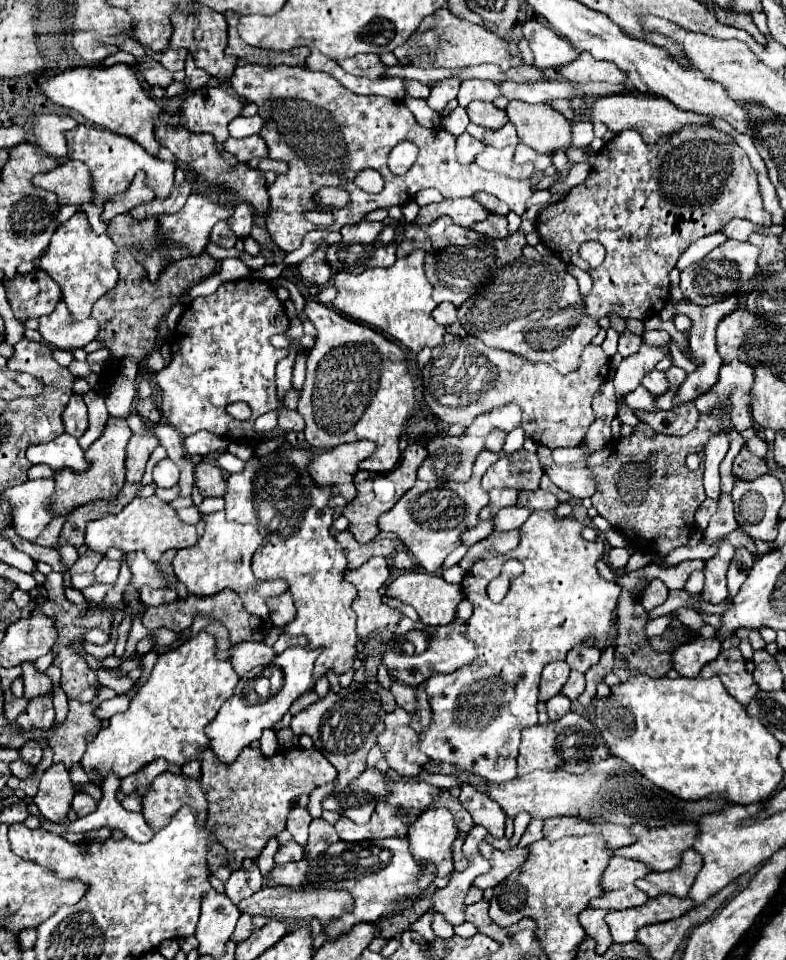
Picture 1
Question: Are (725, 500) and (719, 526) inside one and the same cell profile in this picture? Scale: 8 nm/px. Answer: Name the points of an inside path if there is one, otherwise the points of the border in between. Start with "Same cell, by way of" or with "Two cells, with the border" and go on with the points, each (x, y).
Same cell, by way of (729, 527)

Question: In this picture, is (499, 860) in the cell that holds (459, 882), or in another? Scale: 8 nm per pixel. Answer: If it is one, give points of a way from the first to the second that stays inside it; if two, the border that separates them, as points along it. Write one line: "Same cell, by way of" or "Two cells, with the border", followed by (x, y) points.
Two cells, with the border (473, 886), (474, 879), (482, 873), (487, 873), (489, 869), (489, 863), (478, 851), (478, 845), (485, 841)

